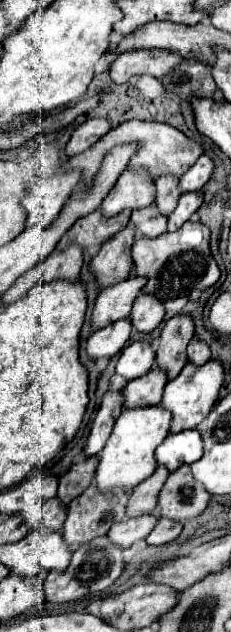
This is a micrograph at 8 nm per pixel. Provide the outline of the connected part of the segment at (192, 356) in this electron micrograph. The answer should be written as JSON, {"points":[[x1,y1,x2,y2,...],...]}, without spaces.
{"points":[[199,340,189,342,189,346,187,346,187,362,199,366,199,364,205,364,209,358,211,358,211,352,209,352,207,344,203,344]]}

